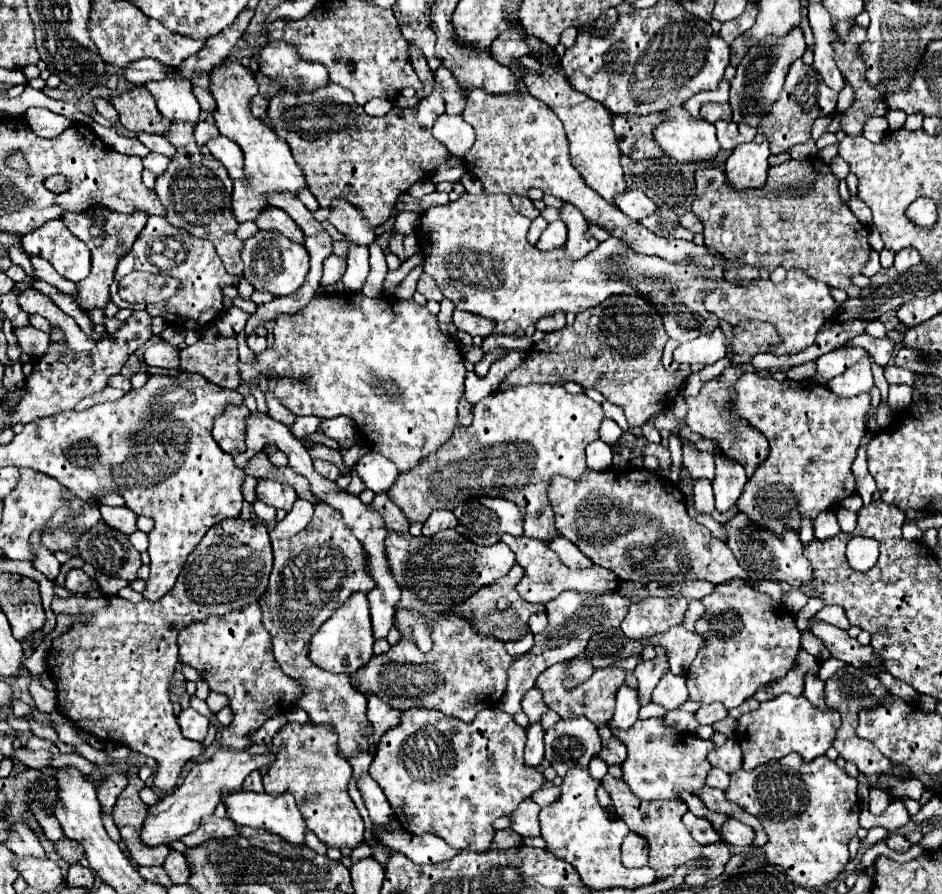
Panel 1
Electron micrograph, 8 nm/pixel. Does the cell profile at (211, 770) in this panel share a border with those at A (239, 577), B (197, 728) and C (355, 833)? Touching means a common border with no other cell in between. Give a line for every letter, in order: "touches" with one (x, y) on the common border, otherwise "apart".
A: touches (177, 785)
B: apart
C: touches (275, 755)

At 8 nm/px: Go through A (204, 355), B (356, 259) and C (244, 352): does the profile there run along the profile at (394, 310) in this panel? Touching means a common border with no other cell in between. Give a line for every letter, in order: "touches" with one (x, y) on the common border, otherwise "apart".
A: touches (238, 369)
B: touches (352, 293)
C: touches (249, 362)

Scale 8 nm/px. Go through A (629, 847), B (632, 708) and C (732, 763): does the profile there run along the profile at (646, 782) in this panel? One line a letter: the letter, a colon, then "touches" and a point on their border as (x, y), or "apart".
A: apart
B: touches (628, 728)
C: touches (707, 759)

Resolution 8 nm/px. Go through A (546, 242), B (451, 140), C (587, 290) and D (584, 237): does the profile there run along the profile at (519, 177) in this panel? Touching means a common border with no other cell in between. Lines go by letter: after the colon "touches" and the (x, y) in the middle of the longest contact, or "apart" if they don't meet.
A: apart
B: touches (473, 132)
C: touches (624, 241)
D: touches (578, 209)

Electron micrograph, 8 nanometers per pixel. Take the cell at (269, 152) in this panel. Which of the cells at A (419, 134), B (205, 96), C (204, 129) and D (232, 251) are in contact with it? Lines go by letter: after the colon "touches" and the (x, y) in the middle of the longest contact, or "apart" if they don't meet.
A: touches (290, 150)
B: touches (214, 101)
C: touches (217, 128)
D: touches (232, 209)

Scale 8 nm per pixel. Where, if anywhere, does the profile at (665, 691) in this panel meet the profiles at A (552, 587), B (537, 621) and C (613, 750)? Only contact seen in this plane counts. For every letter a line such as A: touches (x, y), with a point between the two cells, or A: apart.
A: apart
B: apart
C: apart

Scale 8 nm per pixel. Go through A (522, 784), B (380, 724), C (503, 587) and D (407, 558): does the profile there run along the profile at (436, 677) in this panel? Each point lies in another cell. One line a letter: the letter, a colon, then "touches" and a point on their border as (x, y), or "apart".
A: touches (450, 715)
B: touches (385, 702)
C: touches (480, 633)
D: touches (437, 612)

